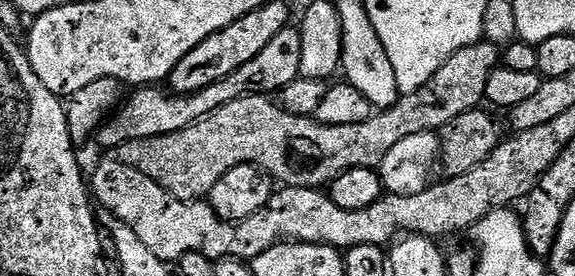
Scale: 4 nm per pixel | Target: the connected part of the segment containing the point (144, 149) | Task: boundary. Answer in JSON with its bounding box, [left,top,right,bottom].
[119,39,498,201]

